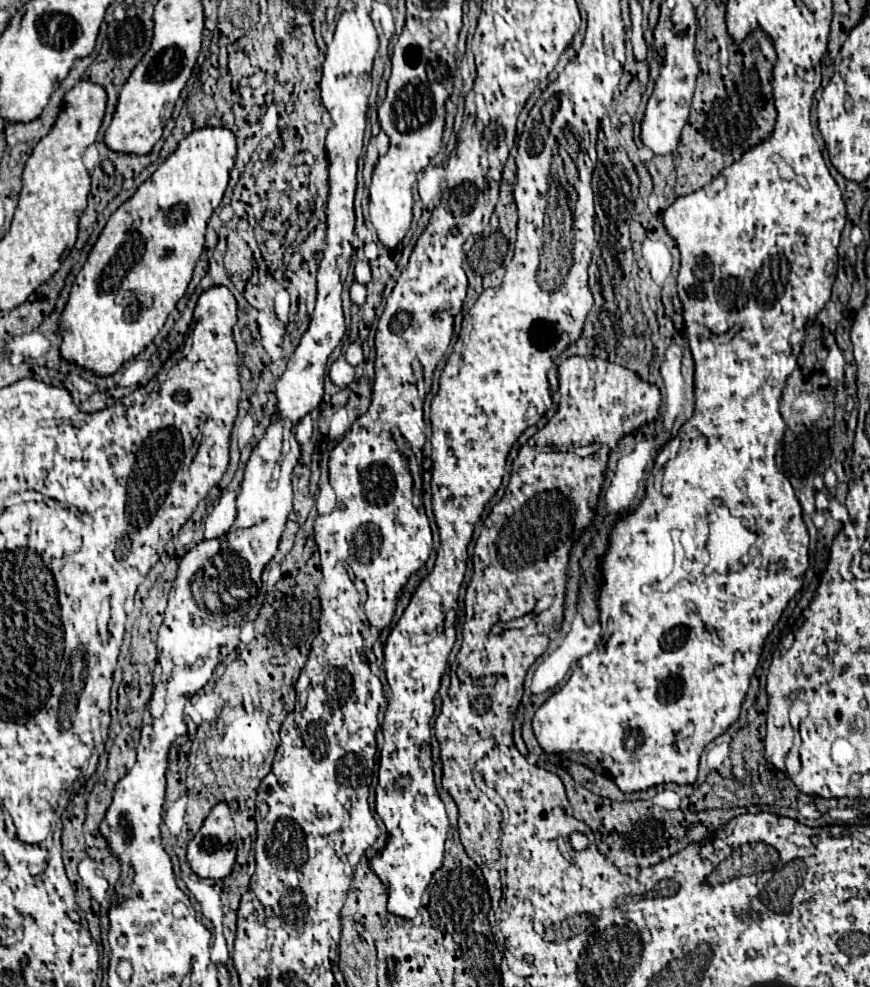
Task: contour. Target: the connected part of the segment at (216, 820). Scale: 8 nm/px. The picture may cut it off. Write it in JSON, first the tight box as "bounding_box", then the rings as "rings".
{"bounding_box":[187,803,237,879],"rings":[[[219,803],[217,807],[213,807],[209,817],[205,819],[199,833],[189,841],[187,861],[195,875],[199,875],[203,879],[221,879],[221,877],[231,875],[231,871],[235,867],[235,859],[237,859],[235,823],[231,819],[231,811],[229,811],[227,803]]]}

